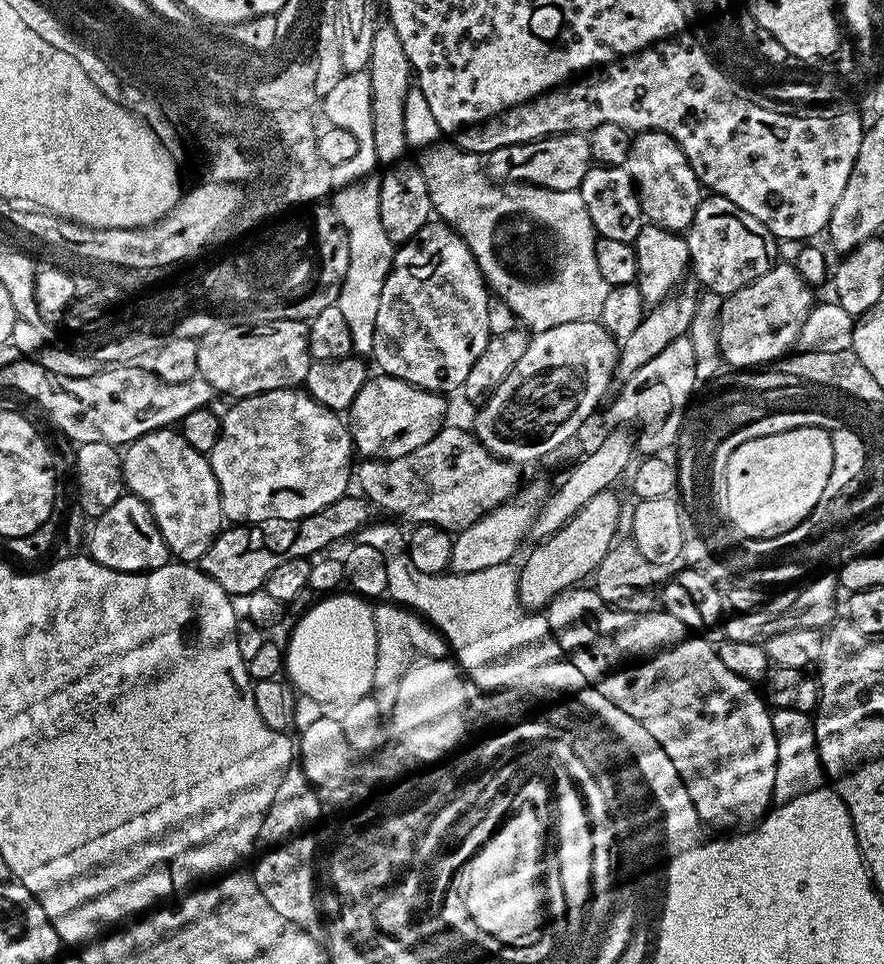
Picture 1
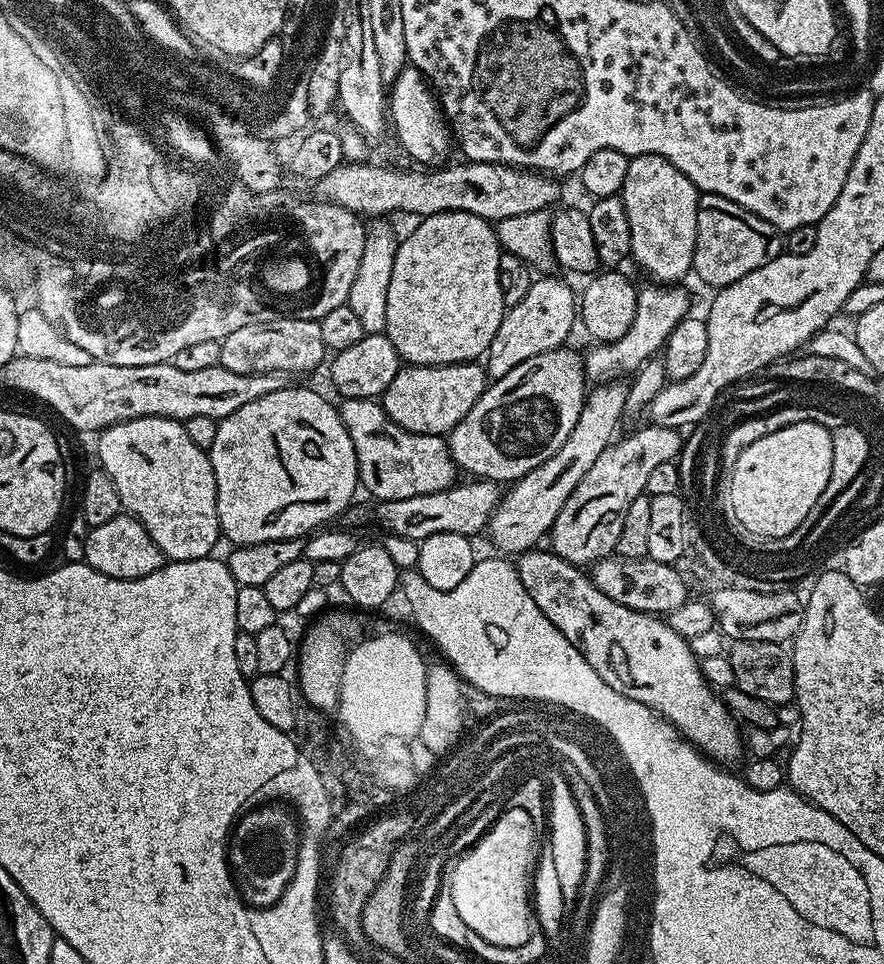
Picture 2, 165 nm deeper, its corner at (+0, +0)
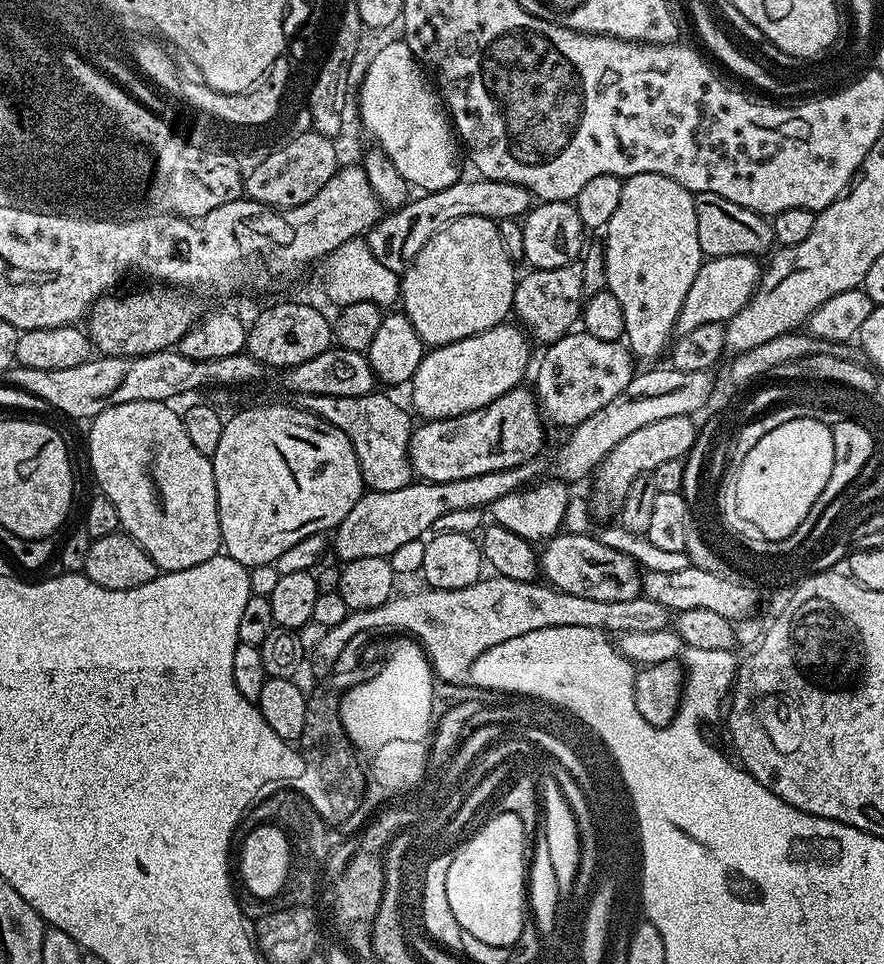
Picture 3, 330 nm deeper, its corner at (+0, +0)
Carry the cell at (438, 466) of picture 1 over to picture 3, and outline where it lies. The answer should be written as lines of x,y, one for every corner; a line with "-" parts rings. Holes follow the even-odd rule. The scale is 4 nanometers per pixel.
377,390
358,398
301,396
298,404
316,416
323,416
326,422
338,426
338,430
348,435
362,478
371,491
400,490
414,480
412,460
408,457
414,420
407,407
399,408
382,392

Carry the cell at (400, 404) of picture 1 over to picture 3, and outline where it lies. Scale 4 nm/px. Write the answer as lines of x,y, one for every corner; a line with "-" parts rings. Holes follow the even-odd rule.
505,322
482,334
474,334
453,344
425,351
422,362
418,370
414,370
410,381
411,411
417,417
420,415
421,421
453,420
484,408
511,388
521,387
523,380
520,379
532,356
531,347
533,345
523,327

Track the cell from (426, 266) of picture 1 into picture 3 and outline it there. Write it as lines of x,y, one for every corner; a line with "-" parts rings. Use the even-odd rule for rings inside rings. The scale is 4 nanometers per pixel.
477,216
458,218
438,230
438,234
434,234
434,238
430,238
430,242
418,250
418,258
414,258
412,265
400,276
399,303
423,344
440,348
505,323
512,312
514,290
518,283
518,271
512,265
512,260
506,246
502,246
500,225
495,220

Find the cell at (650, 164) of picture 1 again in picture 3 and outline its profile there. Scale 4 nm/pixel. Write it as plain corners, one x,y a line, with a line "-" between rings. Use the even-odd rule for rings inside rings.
634,174
624,180
618,207
610,217
606,235
608,237
602,240
606,258
606,290
614,294
622,306
622,318
626,318
624,340
628,350
637,361
659,361
656,359
663,352
665,355
673,343
678,310
682,310
682,302
686,302
686,293
694,283
694,274
698,274
706,259
702,246
698,246
696,197
674,182
674,178
662,174

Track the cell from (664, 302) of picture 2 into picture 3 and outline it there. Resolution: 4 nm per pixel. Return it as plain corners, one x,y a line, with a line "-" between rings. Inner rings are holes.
573,330
543,349
544,357
536,368
534,395
540,411
549,425
557,424
571,430
586,422
590,414
602,410
611,400
618,398
634,375
634,357
627,343
615,340
602,342
583,330

